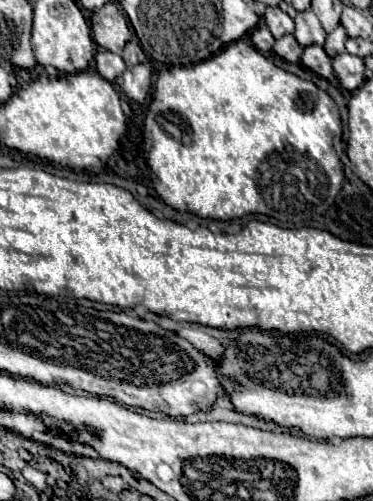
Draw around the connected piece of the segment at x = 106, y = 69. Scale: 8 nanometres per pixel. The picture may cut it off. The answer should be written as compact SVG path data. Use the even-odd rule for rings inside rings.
M101 50L95 54L95 62L97 62L97 70L103 78L107 78L109 82L113 82L119 74L123 74L123 70L127 68L123 58L119 54L113 54L109 50Z

